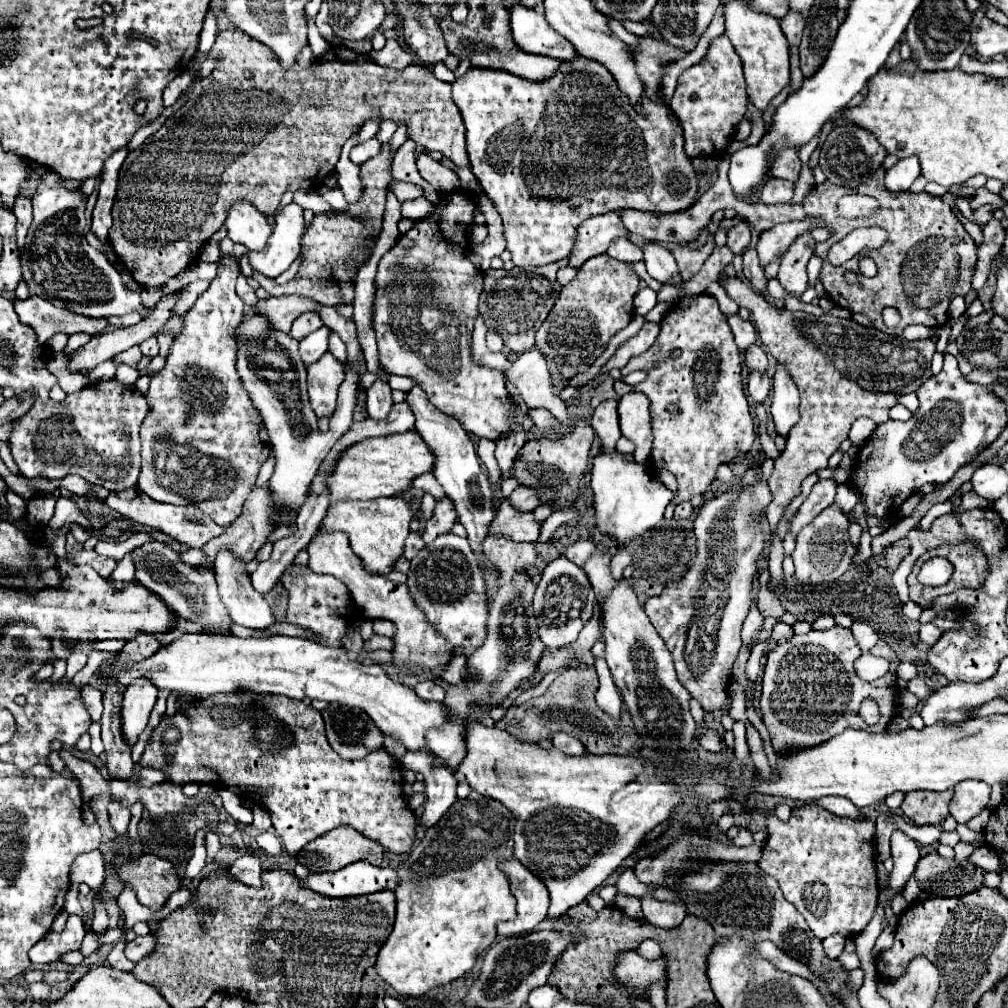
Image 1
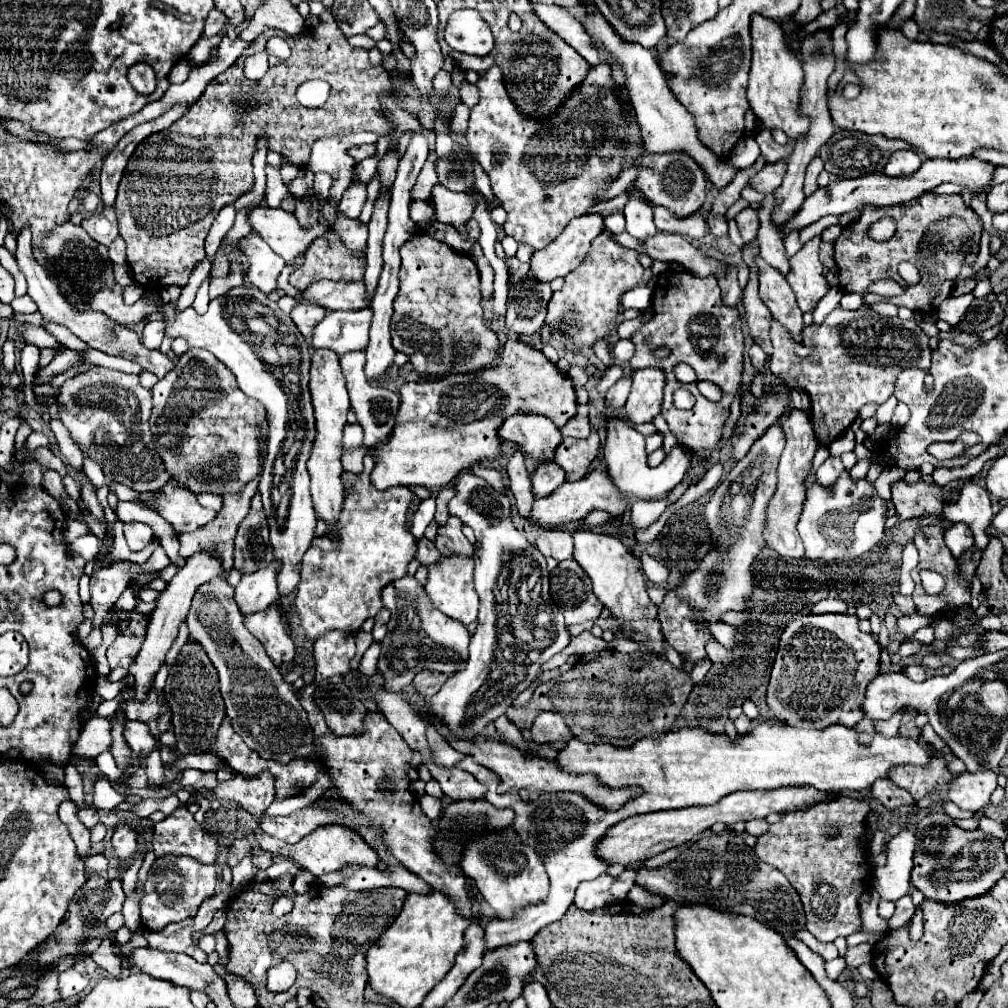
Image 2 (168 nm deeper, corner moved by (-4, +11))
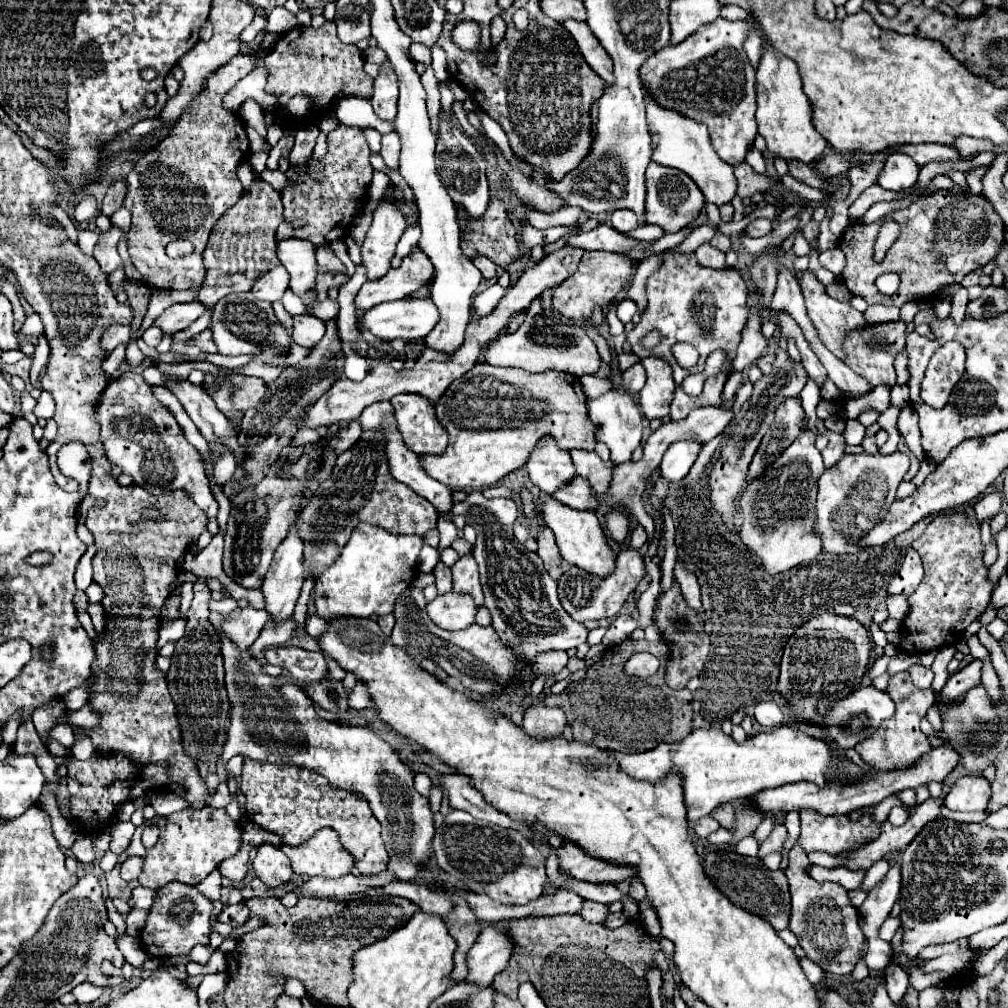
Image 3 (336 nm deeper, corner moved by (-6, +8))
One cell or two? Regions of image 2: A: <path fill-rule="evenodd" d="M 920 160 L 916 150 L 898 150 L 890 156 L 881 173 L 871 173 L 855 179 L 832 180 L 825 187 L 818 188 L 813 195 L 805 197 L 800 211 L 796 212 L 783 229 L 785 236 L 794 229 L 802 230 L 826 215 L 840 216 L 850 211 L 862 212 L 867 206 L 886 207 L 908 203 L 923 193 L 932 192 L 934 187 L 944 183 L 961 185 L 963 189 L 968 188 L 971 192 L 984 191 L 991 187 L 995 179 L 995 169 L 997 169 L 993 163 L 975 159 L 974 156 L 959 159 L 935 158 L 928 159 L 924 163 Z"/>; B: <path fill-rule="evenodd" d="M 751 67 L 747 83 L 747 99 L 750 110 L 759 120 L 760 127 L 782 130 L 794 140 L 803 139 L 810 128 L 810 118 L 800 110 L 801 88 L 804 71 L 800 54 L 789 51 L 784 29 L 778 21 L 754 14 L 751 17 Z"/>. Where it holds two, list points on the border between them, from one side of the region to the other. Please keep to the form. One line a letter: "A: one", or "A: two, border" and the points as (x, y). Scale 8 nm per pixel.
A: two, border (922, 163), (913, 172), (903, 176), (893, 177), (882, 172)
B: one

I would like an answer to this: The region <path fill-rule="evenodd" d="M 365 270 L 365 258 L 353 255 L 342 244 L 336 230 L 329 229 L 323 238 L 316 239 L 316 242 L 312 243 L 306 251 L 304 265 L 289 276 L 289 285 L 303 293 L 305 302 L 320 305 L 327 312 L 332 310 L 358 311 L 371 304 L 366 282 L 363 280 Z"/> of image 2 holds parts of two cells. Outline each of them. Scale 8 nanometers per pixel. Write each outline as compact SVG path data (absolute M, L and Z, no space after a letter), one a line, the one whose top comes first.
M329 229L306 251L304 265L289 276L289 285L303 293L314 282L323 280L360 282L365 270L365 258L353 255L342 244L336 230Z
M331 280L314 282L302 295L305 302L320 305L327 312L358 311L371 304L364 280L351 283Z

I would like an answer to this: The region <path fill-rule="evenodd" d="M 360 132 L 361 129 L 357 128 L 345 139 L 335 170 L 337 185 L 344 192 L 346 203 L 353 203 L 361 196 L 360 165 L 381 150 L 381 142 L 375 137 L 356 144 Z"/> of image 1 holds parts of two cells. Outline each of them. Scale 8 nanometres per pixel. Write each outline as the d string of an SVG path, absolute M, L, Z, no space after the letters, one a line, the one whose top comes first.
M357 128L349 135L349 138L345 139L335 170L337 185L344 192L346 203L353 203L357 197L361 196L361 183L359 178L360 165L352 162L350 156L350 152L354 145L356 145L360 132L361 129Z
M372 137L369 140L354 145L350 152L352 162L356 165L362 165L370 158L373 158L377 153L380 153L381 142L377 138Z

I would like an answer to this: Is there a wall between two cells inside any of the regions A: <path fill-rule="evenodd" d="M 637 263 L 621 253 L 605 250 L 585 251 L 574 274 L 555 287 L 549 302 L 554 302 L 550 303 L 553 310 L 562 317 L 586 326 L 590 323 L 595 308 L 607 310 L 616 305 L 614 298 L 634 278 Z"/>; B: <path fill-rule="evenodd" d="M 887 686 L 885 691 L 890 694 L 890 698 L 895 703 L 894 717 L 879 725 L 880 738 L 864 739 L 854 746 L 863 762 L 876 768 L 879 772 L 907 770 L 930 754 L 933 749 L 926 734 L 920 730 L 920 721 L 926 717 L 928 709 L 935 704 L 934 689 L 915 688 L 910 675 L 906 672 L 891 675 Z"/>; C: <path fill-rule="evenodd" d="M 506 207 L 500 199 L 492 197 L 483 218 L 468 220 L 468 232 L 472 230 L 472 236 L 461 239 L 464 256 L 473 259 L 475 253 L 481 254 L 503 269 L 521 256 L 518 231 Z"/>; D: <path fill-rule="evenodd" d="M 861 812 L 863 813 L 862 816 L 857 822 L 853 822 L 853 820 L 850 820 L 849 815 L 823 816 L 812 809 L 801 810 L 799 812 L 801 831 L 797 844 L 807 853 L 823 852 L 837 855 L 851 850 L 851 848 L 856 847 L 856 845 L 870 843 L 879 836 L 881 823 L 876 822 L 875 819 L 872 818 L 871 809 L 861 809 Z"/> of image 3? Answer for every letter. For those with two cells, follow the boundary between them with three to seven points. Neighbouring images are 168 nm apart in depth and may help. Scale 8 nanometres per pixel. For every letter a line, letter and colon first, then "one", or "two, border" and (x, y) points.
A: one
B: one
C: one
D: one

